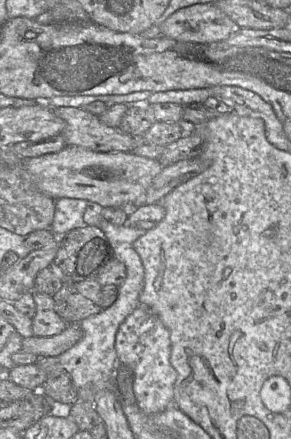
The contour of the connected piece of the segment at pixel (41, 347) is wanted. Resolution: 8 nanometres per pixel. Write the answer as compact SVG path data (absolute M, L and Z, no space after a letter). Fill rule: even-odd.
M71 323L60 334L50 337L31 336L22 339L22 350L38 357L57 357L83 337L78 323Z

